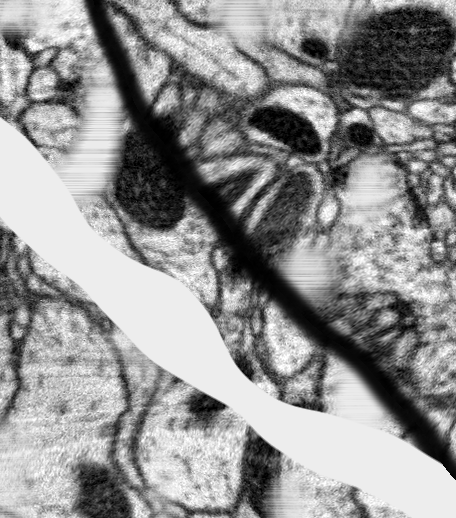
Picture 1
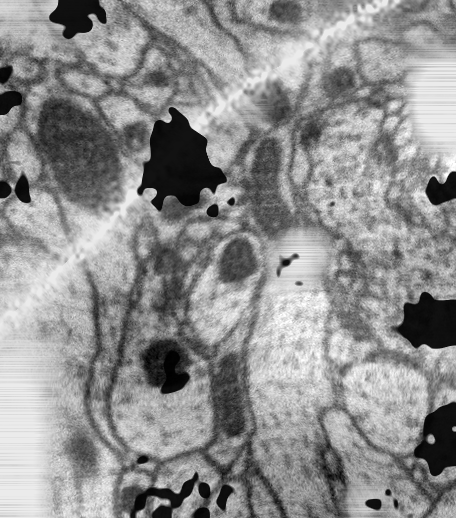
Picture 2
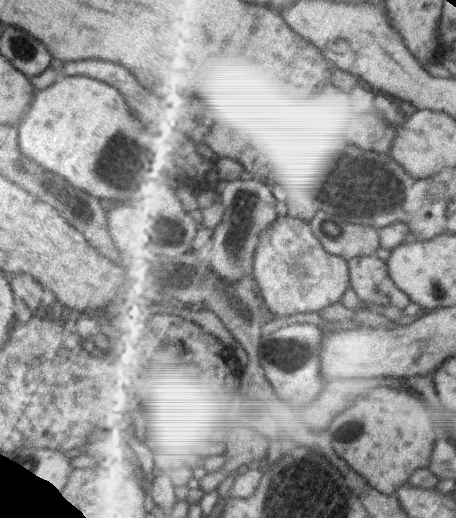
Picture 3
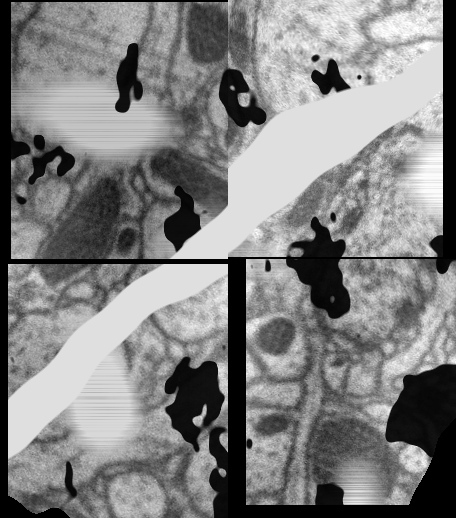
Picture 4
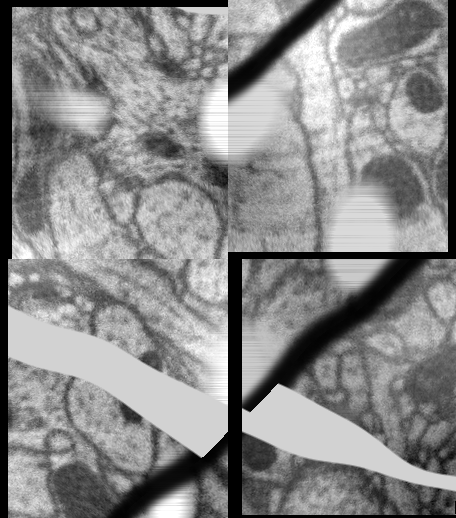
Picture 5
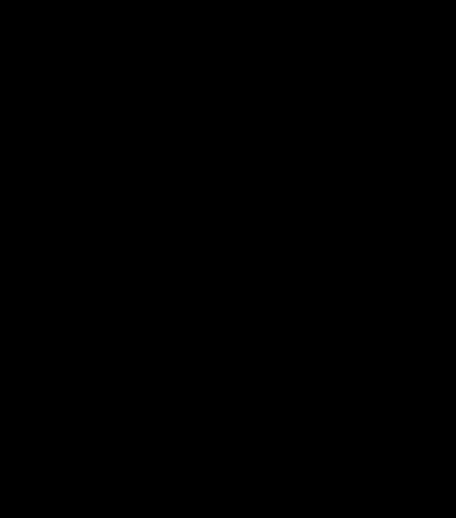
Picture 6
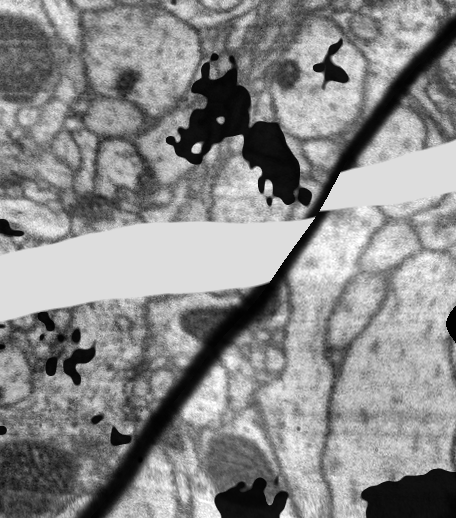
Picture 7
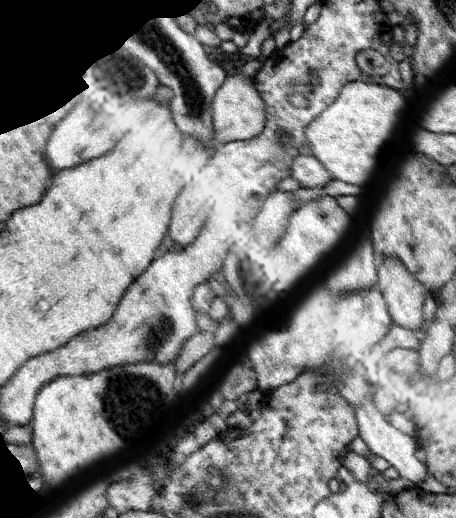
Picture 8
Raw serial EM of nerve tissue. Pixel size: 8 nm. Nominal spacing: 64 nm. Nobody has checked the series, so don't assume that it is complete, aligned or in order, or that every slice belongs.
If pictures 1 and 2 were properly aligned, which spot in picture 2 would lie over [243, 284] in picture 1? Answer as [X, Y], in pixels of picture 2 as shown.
[164, 274]

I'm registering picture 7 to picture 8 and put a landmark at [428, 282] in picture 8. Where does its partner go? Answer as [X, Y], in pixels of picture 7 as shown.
[99, 89]

